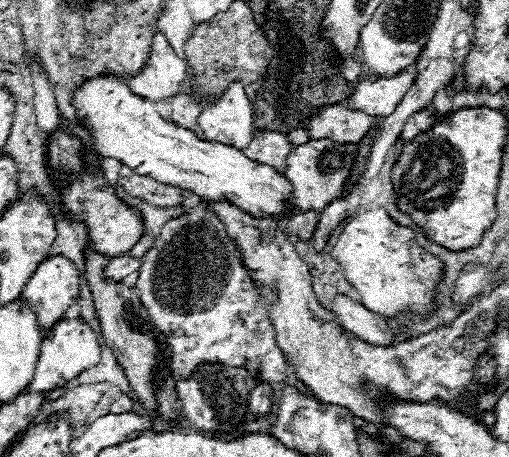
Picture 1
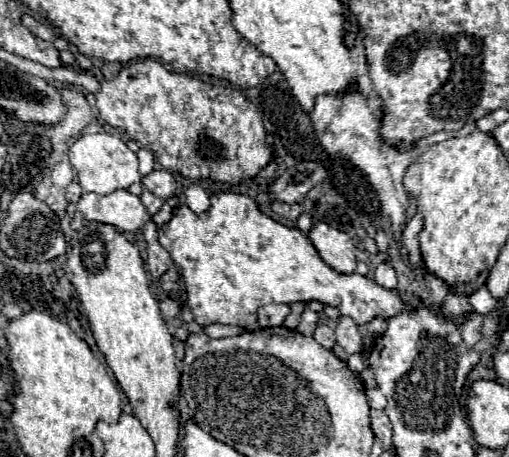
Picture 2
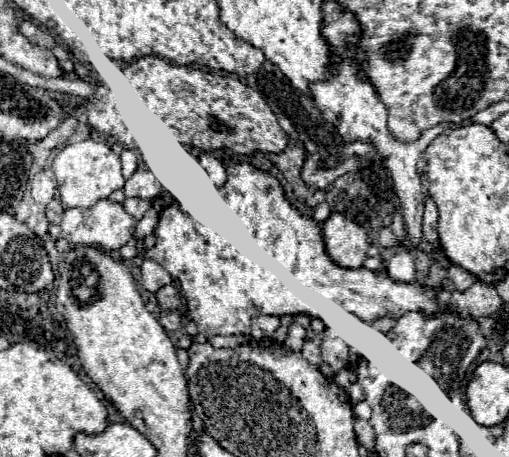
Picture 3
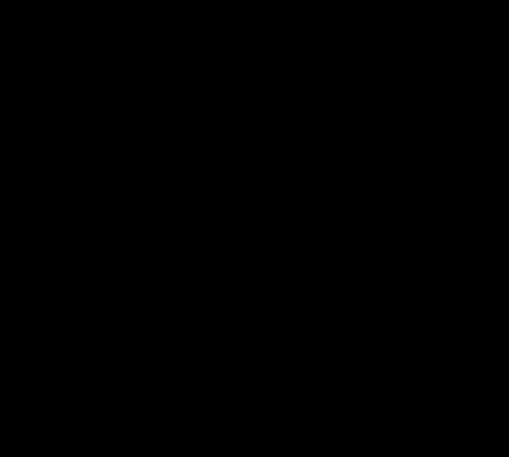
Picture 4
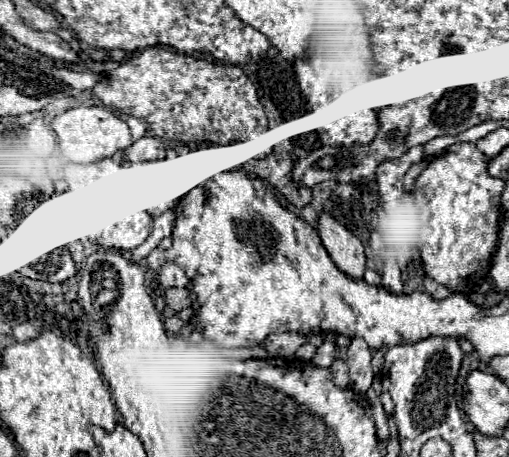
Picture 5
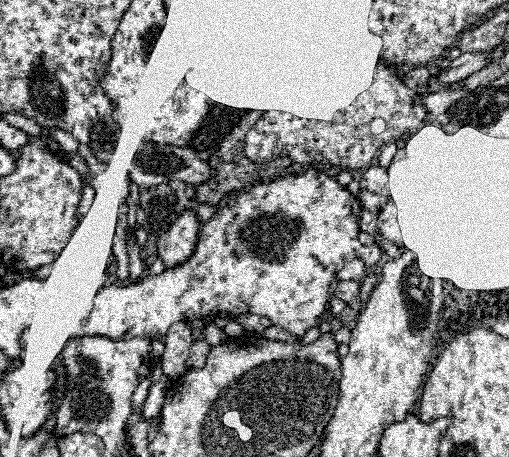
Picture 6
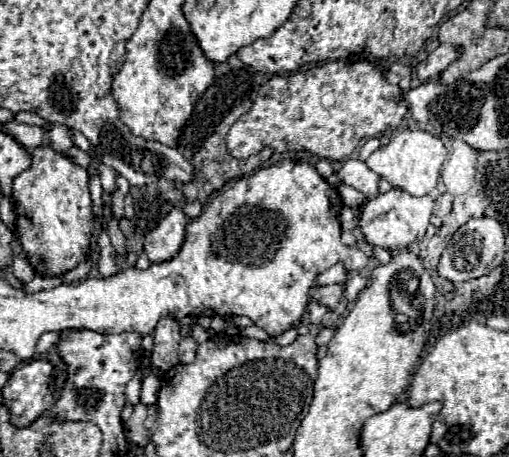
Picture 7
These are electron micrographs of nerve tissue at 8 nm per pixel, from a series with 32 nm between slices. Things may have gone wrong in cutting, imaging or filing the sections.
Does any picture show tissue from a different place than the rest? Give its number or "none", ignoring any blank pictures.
1

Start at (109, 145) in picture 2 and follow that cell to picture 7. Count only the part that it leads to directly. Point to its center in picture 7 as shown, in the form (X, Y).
(412, 160)

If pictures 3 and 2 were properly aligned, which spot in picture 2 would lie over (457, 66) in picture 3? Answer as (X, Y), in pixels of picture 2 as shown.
(453, 73)

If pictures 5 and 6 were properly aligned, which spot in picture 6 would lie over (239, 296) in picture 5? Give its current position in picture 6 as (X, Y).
(294, 285)

